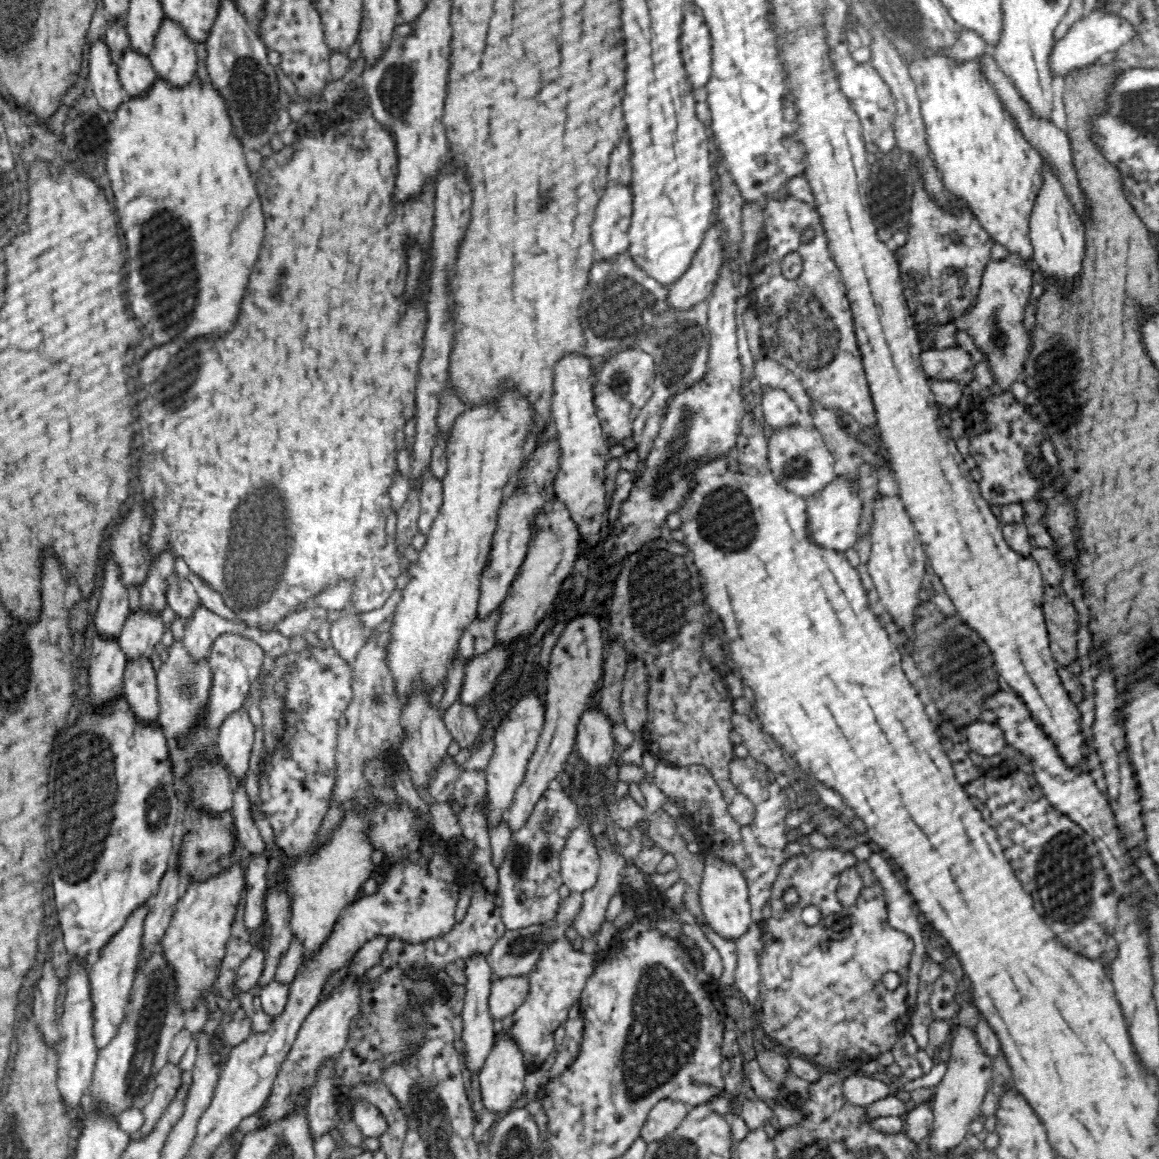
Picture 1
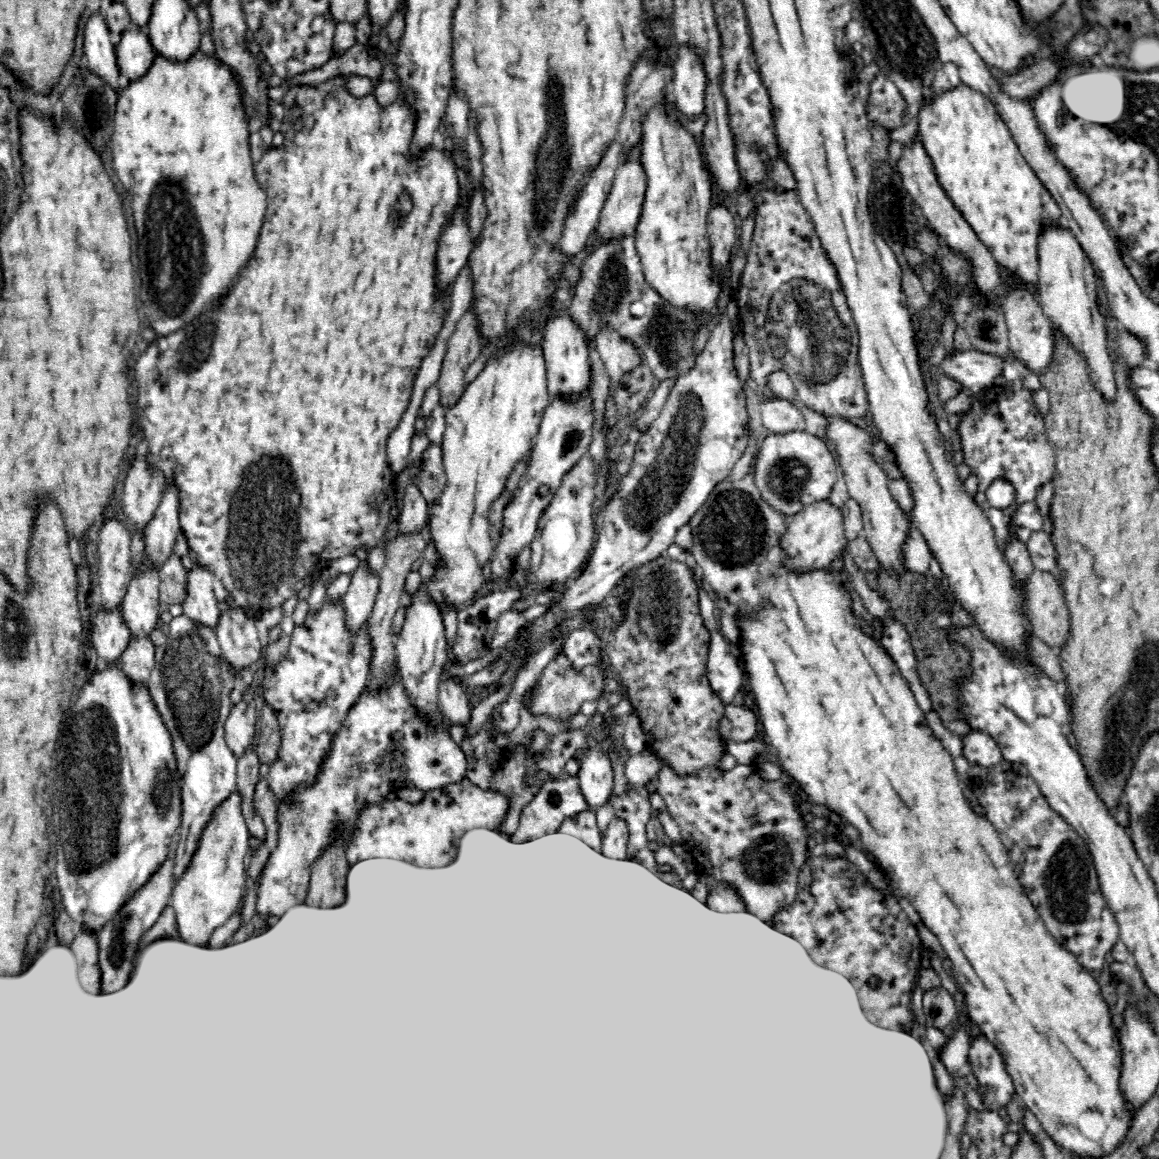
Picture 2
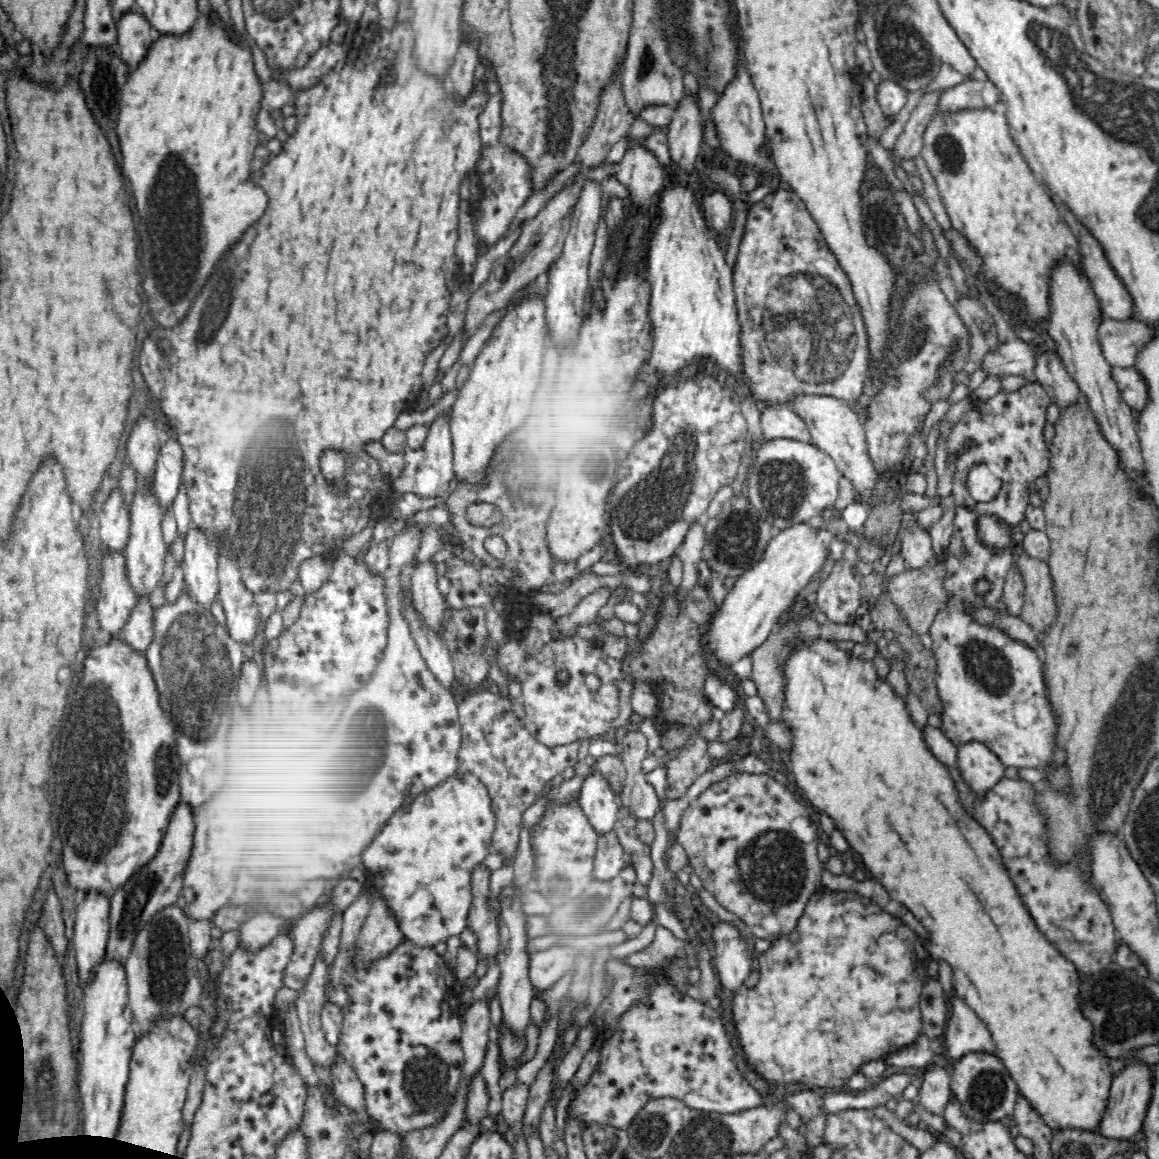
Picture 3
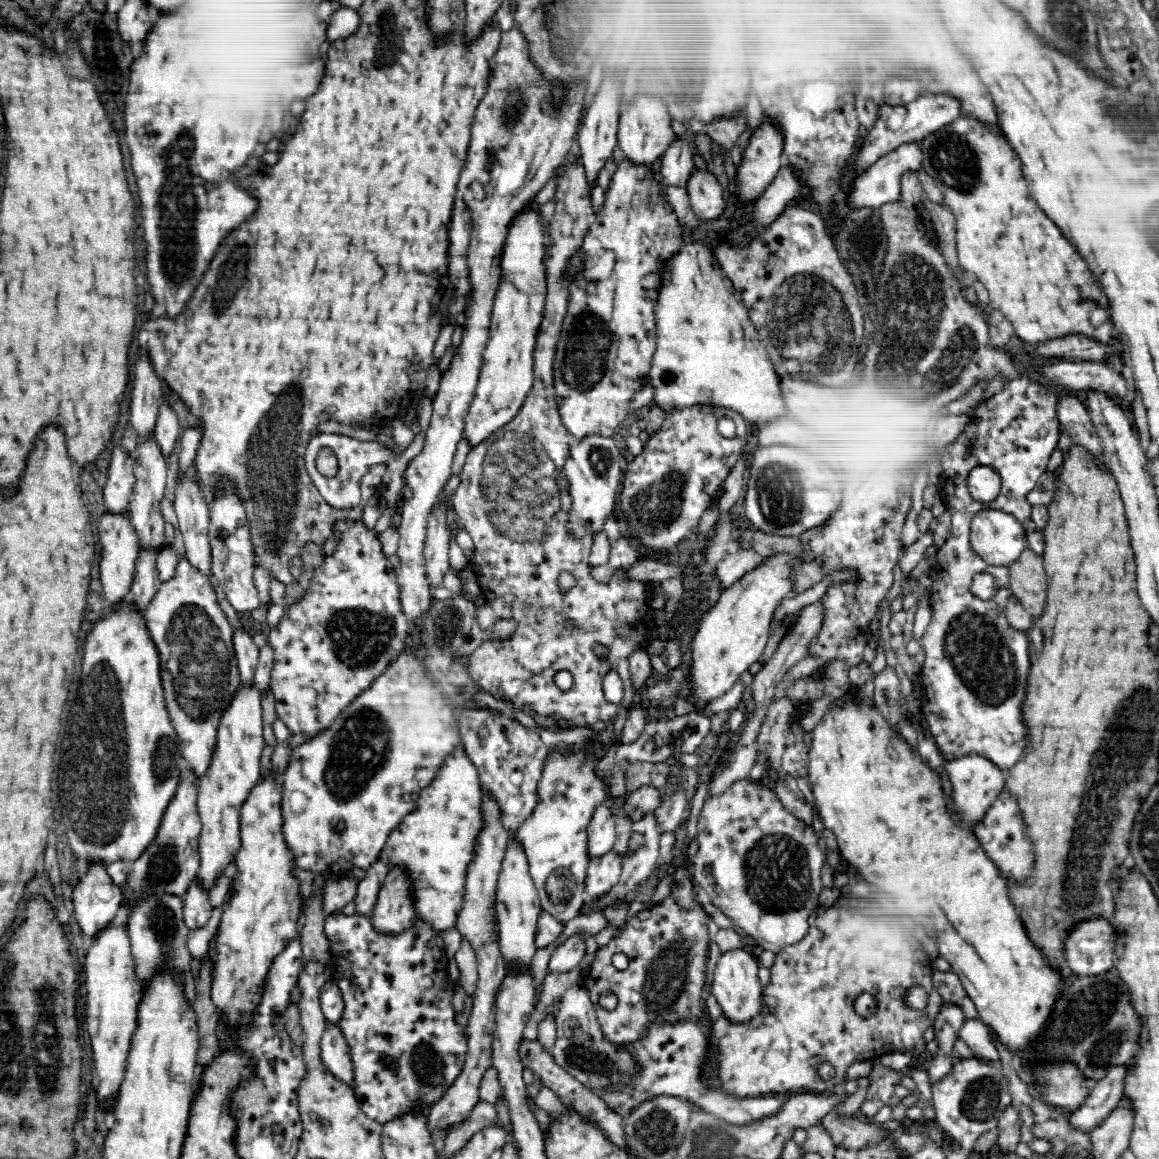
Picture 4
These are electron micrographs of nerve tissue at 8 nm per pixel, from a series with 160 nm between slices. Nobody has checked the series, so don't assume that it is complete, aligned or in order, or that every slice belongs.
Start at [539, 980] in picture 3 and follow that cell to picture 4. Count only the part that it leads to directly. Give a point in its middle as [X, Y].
[566, 958]

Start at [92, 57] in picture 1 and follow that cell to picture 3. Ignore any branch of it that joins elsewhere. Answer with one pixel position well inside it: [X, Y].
[100, 30]

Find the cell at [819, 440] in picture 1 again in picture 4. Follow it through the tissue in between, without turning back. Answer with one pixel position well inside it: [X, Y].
[789, 491]

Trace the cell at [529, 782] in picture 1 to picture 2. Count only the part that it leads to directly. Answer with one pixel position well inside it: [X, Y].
[583, 647]

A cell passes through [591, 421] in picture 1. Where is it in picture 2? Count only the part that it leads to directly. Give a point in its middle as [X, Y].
[566, 350]

